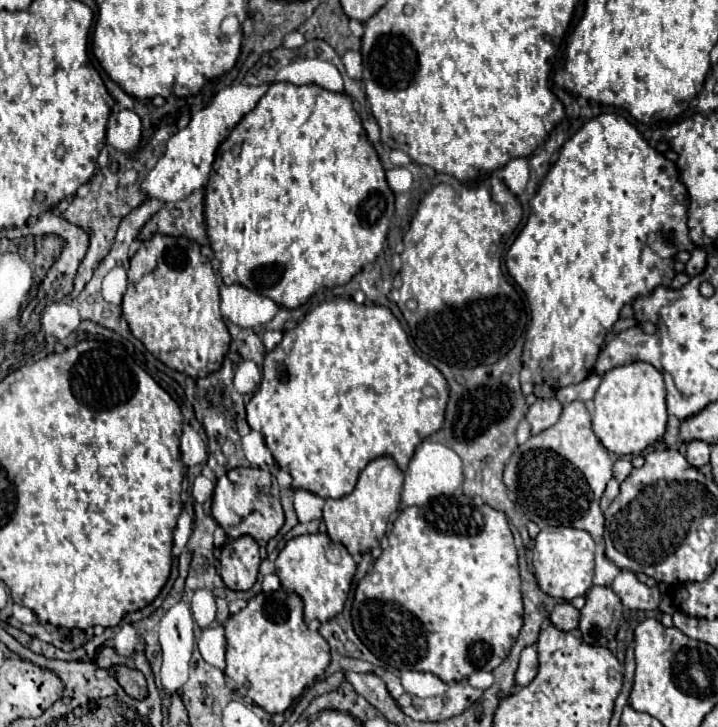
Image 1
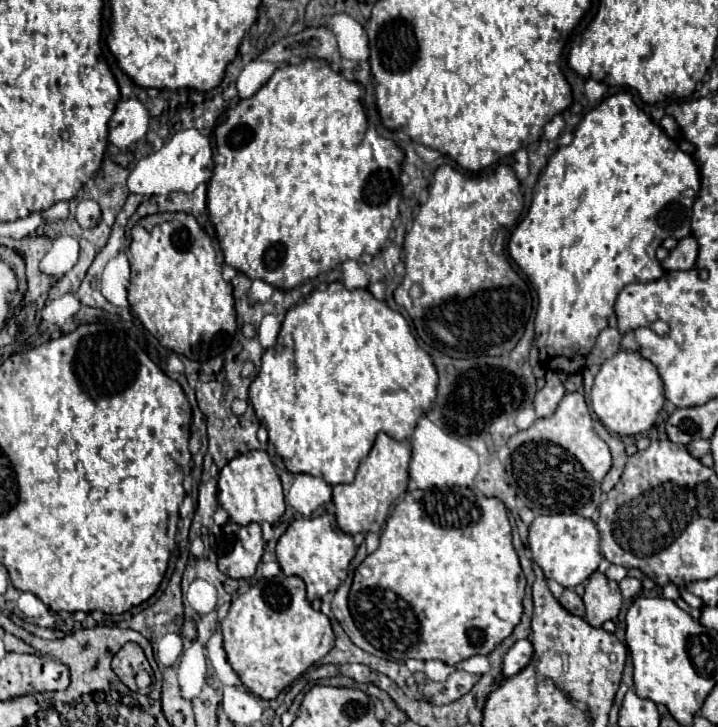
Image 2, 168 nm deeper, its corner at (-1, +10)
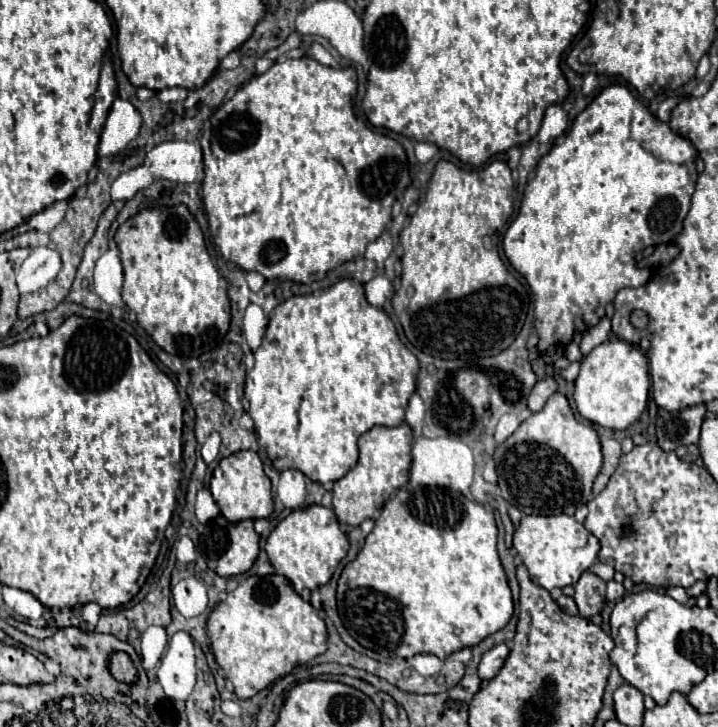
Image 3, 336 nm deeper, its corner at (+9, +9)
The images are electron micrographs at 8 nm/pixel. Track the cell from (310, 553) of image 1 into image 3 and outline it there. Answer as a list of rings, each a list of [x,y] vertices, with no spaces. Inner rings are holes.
[[[308,506],[290,512],[272,530],[266,542],[266,554],[270,564],[278,574],[284,574],[292,582],[298,594],[302,594],[302,590],[314,590],[326,584],[332,578],[340,560],[346,556],[346,552],[348,552],[348,538],[340,530],[332,508],[326,506]]]

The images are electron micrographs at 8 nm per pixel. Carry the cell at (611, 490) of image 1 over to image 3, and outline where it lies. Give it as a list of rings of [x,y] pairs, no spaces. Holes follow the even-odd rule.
[[[602,434],[600,444],[602,444],[602,454],[604,454],[604,464],[602,464],[602,470],[600,470],[600,474],[598,474],[596,482],[594,482],[594,494],[598,494],[606,486],[606,482],[610,480],[610,476],[618,468],[618,462],[620,462],[620,456],[622,456],[620,442],[614,440],[612,436]]]

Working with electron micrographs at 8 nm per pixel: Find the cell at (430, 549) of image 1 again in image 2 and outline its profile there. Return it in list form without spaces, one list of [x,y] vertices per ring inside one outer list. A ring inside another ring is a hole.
[[[444,487],[444,489],[434,489],[432,491],[410,491],[404,495],[404,499],[394,507],[390,519],[386,521],[386,527],[380,535],[380,547],[368,555],[354,572],[354,579],[348,597],[348,607],[354,617],[356,627],[362,631],[366,641],[374,645],[376,649],[384,651],[388,657],[396,661],[406,661],[406,659],[440,659],[446,665],[454,667],[456,663],[472,657],[472,655],[488,655],[512,629],[520,623],[522,617],[522,599],[524,599],[524,587],[526,579],[518,563],[518,555],[512,547],[512,531],[510,531],[510,521],[508,521],[508,511],[500,499],[494,497],[484,497],[476,495],[468,487]]]

